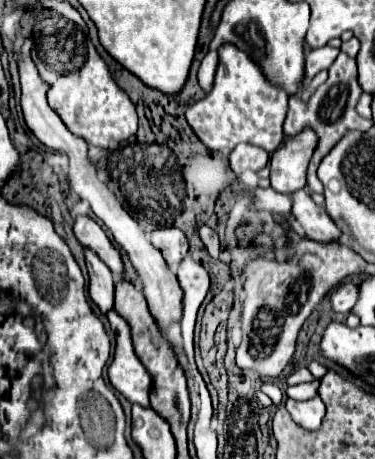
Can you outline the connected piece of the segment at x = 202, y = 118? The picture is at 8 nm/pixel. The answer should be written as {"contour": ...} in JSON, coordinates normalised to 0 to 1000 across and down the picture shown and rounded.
{"contour":[[[592,96],[581,126],[571,192],[544,218],[496,240],[501,270],[549,322],[571,331],[608,336],[640,309],[656,309],[725,336],[757,309],[752,266],[768,244],[768,205],[725,183],[704,157],[693,157],[693,144],[624,96]]]}

